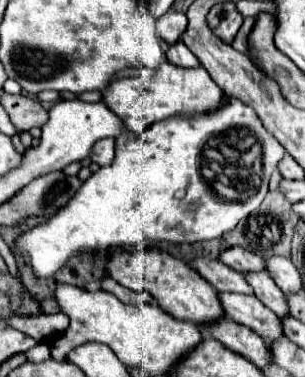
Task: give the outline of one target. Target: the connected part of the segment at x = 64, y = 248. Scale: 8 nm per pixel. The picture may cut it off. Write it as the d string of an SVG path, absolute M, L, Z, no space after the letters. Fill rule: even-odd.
M226 96L226 106L196 114L196 116L174 116L162 122L154 122L144 134L134 136L134 132L122 132L116 136L116 158L110 166L100 168L96 174L92 174L82 188L76 192L74 200L66 204L66 208L60 208L56 216L48 218L44 224L32 228L30 232L22 234L16 240L18 250L28 258L34 268L34 274L38 278L48 278L54 272L58 272L72 256L82 254L84 250L100 252L100 250L112 250L118 246L132 248L146 240L170 240L170 242L200 242L200 240L212 240L220 238L226 232L230 232L242 218L246 218L250 212L254 212L264 196L268 194L268 182L272 172L278 168L278 162L284 158L286 150L282 144L262 126L260 118L256 116L254 108L246 106L240 98ZM226 128L250 128L258 140L262 140L262 188L246 200L246 204L222 204L222 200L214 200L214 192L206 188L206 180L198 176L198 160L202 160L202 144L214 136L214 132L222 132Z

